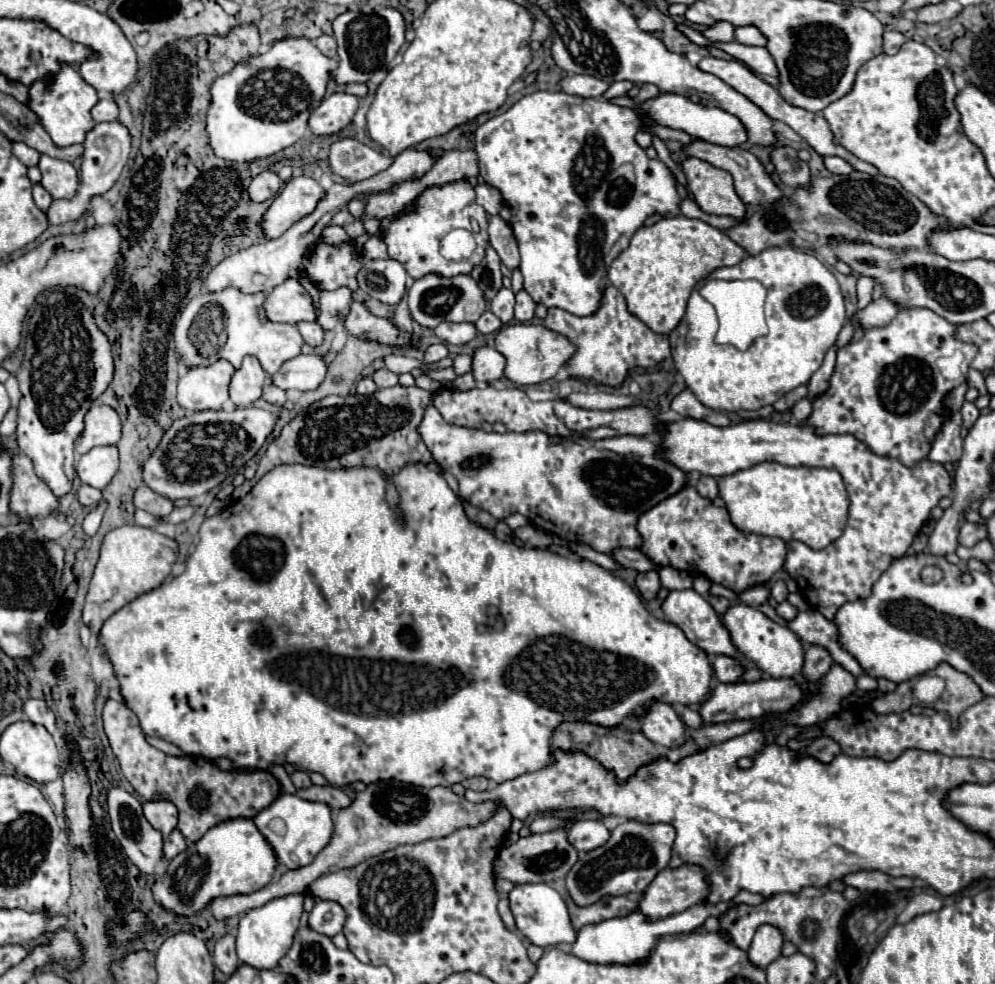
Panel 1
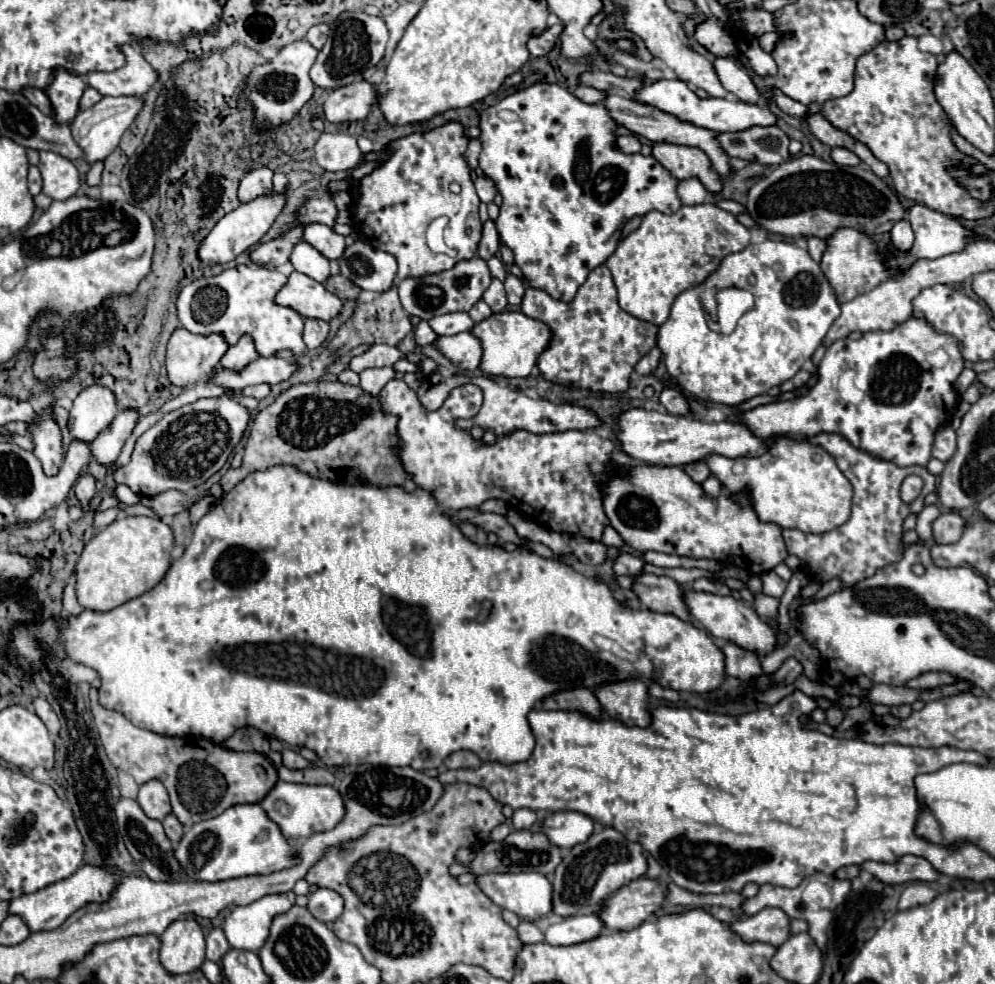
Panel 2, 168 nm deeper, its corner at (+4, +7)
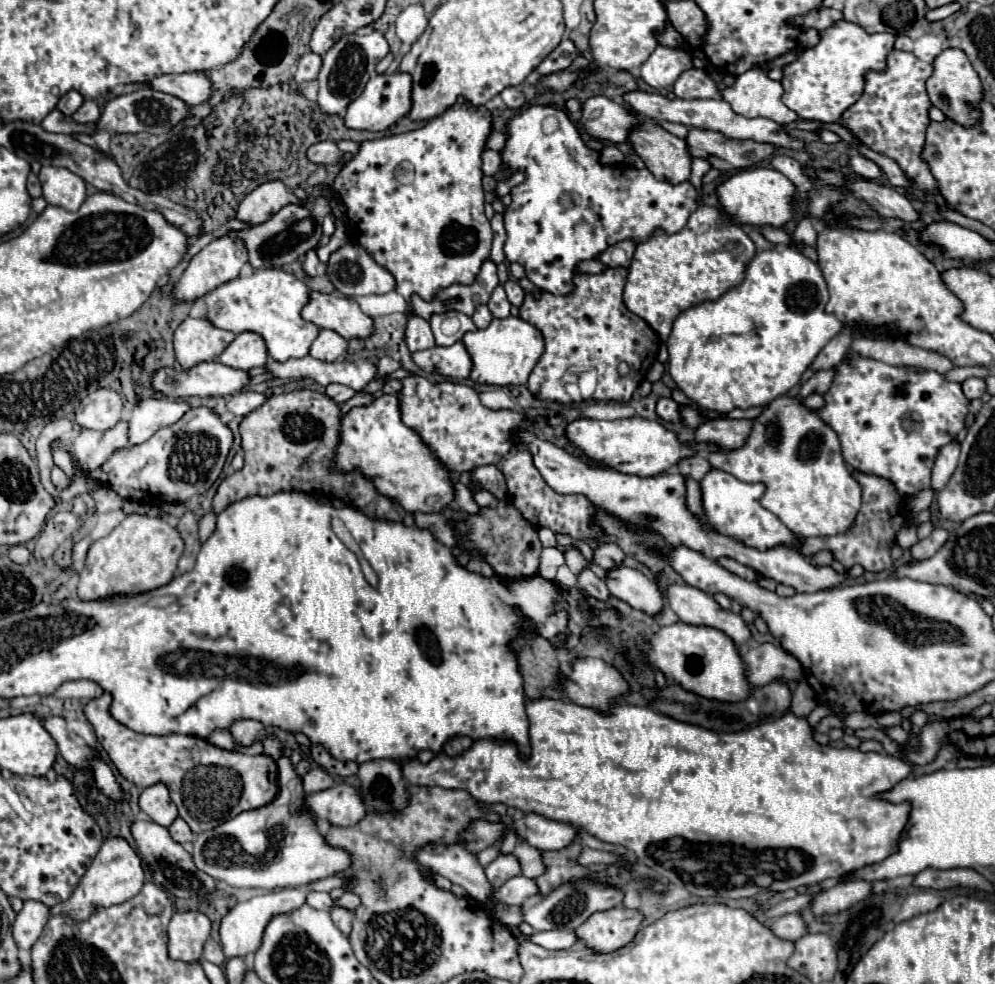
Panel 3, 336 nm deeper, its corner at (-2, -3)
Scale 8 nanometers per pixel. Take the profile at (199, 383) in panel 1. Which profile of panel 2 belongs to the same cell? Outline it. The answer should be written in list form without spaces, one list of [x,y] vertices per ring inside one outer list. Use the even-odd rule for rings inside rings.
[[[177,329],[171,335],[169,351],[167,351],[169,383],[177,385],[181,389],[185,389],[187,385],[193,385],[193,383],[209,383],[215,377],[215,369],[219,367],[219,361],[227,349],[229,349],[229,345],[225,343],[225,339],[221,339],[221,335],[199,337],[199,335],[185,331],[185,329]]]

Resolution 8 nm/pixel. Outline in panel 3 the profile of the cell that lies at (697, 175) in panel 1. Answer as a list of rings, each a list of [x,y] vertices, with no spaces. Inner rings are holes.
[[[629,109],[639,123],[629,131],[627,143],[633,147],[633,151],[645,161],[645,167],[661,181],[669,181],[669,183],[683,183],[691,177],[691,155],[687,151],[687,145],[683,139],[671,135],[669,131],[665,131],[661,125],[657,125],[655,121],[635,113],[633,109]]]

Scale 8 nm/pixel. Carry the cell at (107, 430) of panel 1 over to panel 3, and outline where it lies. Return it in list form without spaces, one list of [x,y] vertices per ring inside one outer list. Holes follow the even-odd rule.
[[[97,389],[81,401],[75,421],[81,427],[103,431],[121,421],[121,409],[123,401],[113,389]]]

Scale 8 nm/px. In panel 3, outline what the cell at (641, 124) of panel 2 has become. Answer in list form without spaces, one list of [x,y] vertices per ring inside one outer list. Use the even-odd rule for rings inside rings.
[[[597,95],[583,101],[579,123],[591,137],[599,141],[623,143],[627,141],[627,133],[637,125],[637,119],[623,103]]]

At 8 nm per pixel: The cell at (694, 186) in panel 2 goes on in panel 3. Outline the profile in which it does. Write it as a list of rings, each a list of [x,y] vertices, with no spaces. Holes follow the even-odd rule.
[[[701,157],[693,159],[693,167],[691,167],[691,181],[693,181],[693,185],[697,187],[697,191],[701,189],[701,177],[703,177],[709,169],[711,169],[711,165],[709,165],[709,161],[707,161],[707,159],[701,159]]]

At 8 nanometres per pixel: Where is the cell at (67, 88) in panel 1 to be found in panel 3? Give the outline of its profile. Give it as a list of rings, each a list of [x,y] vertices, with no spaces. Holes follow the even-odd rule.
[[[69,91],[65,93],[59,103],[57,103],[57,109],[63,113],[63,115],[73,115],[83,103],[83,95],[79,91]]]

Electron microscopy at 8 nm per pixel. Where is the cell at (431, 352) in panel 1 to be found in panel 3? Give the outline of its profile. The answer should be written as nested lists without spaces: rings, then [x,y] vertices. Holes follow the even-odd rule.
[[[419,315],[409,317],[407,325],[405,325],[405,345],[409,347],[409,351],[435,347],[435,337],[431,333],[429,321],[425,321]]]

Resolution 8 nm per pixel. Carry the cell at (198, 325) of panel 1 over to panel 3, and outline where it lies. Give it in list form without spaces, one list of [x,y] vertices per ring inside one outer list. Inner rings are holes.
[[[261,269],[251,275],[239,275],[207,293],[203,301],[207,303],[205,317],[215,327],[233,331],[235,335],[243,331],[259,333],[267,343],[269,357],[275,361],[309,355],[309,347],[319,335],[319,327],[301,317],[301,309],[309,303],[309,287],[293,273],[281,269]]]

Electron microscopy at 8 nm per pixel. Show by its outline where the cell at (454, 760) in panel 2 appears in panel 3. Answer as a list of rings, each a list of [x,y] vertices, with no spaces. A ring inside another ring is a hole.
[[[459,735],[459,737],[451,737],[449,741],[445,741],[443,751],[445,751],[447,755],[455,757],[455,753],[463,753],[463,749],[467,749],[467,745],[471,745],[471,739]]]

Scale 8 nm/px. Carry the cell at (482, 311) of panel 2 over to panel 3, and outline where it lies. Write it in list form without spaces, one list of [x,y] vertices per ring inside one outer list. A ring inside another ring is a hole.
[[[479,305],[477,309],[475,309],[475,313],[471,315],[471,319],[473,319],[473,323],[479,327],[479,329],[485,329],[489,323],[491,323],[491,311],[489,311],[489,307],[487,305]]]

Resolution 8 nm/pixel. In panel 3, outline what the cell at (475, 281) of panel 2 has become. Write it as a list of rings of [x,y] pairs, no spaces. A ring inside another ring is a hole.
[[[487,259],[481,265],[481,271],[475,277],[475,283],[471,285],[451,285],[443,291],[439,291],[433,301],[423,301],[421,297],[411,299],[411,309],[415,315],[429,319],[431,313],[447,313],[447,311],[461,311],[465,315],[473,315],[473,311],[487,303],[493,289],[499,285],[497,279],[497,267],[491,259]]]

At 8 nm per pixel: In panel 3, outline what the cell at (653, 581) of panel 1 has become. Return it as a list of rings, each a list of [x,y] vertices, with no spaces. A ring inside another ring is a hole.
[[[601,543],[593,549],[593,559],[603,569],[615,569],[617,565],[623,565],[625,553],[615,543]]]

